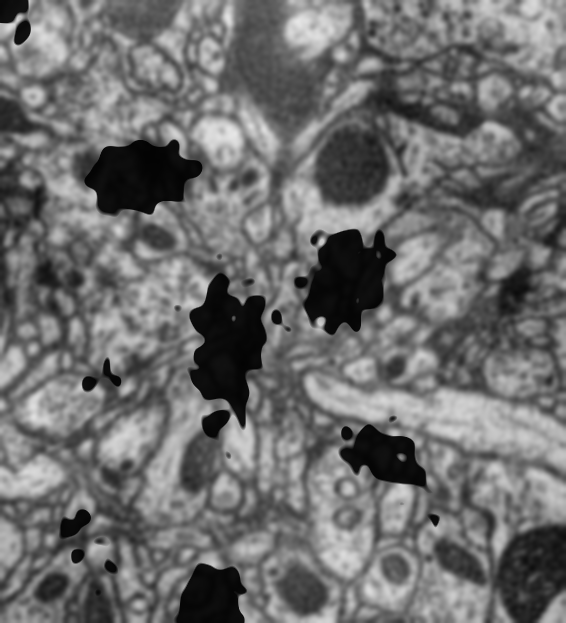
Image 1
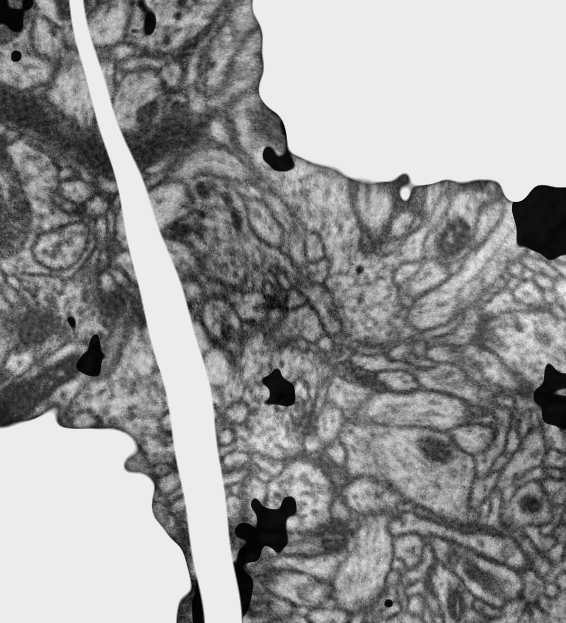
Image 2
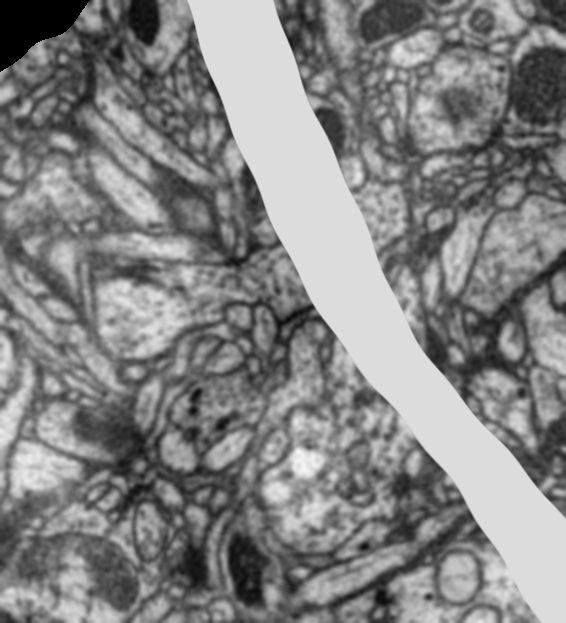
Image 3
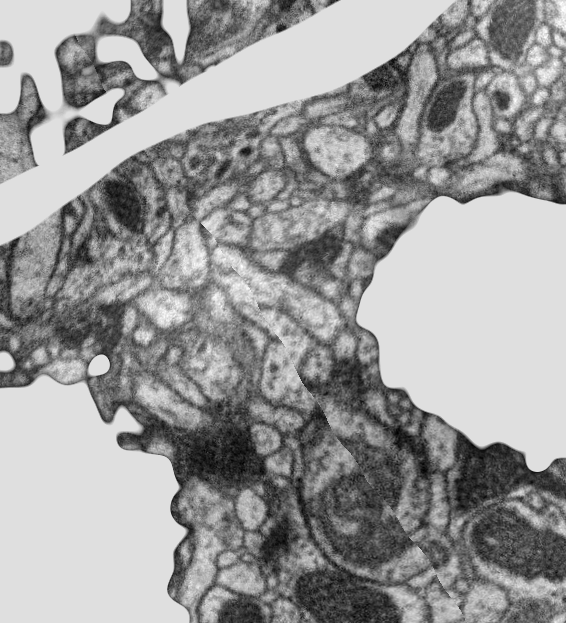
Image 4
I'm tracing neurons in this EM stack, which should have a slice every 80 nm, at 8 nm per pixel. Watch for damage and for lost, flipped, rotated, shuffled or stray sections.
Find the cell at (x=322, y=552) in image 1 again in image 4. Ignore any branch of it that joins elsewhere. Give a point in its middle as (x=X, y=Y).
(x=370, y=509)

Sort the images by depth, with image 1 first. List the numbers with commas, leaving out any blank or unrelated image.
1, 2, 3, 4

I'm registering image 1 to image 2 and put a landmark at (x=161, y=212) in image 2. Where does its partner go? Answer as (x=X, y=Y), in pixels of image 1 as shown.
(x=208, y=140)

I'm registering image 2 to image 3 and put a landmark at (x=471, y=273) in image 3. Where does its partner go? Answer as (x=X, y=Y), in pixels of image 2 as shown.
(x=368, y=431)

